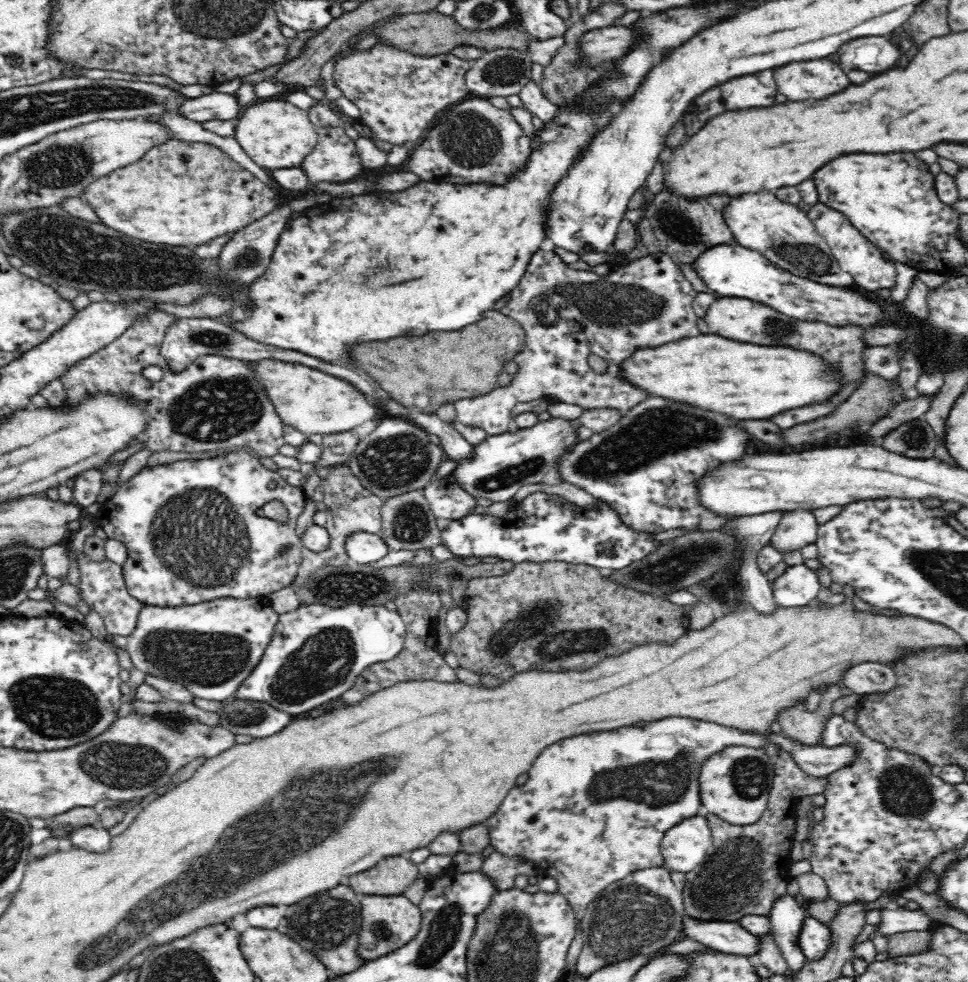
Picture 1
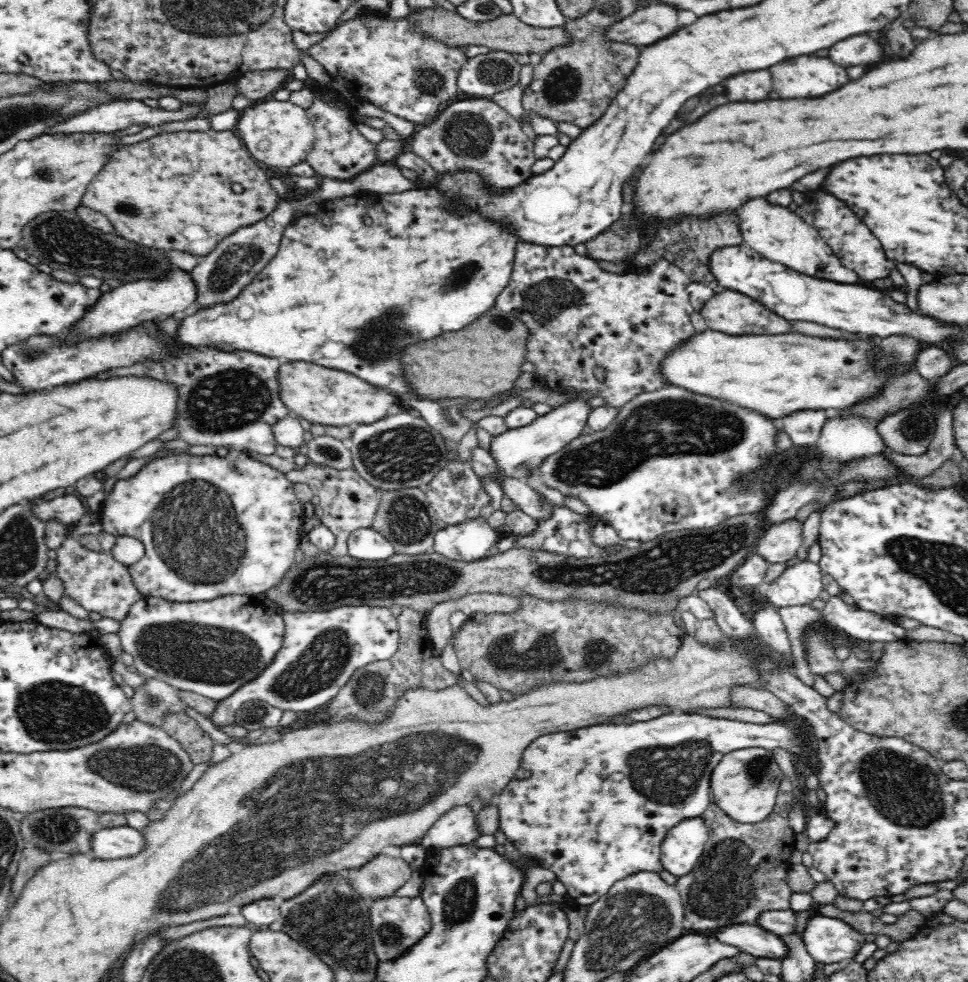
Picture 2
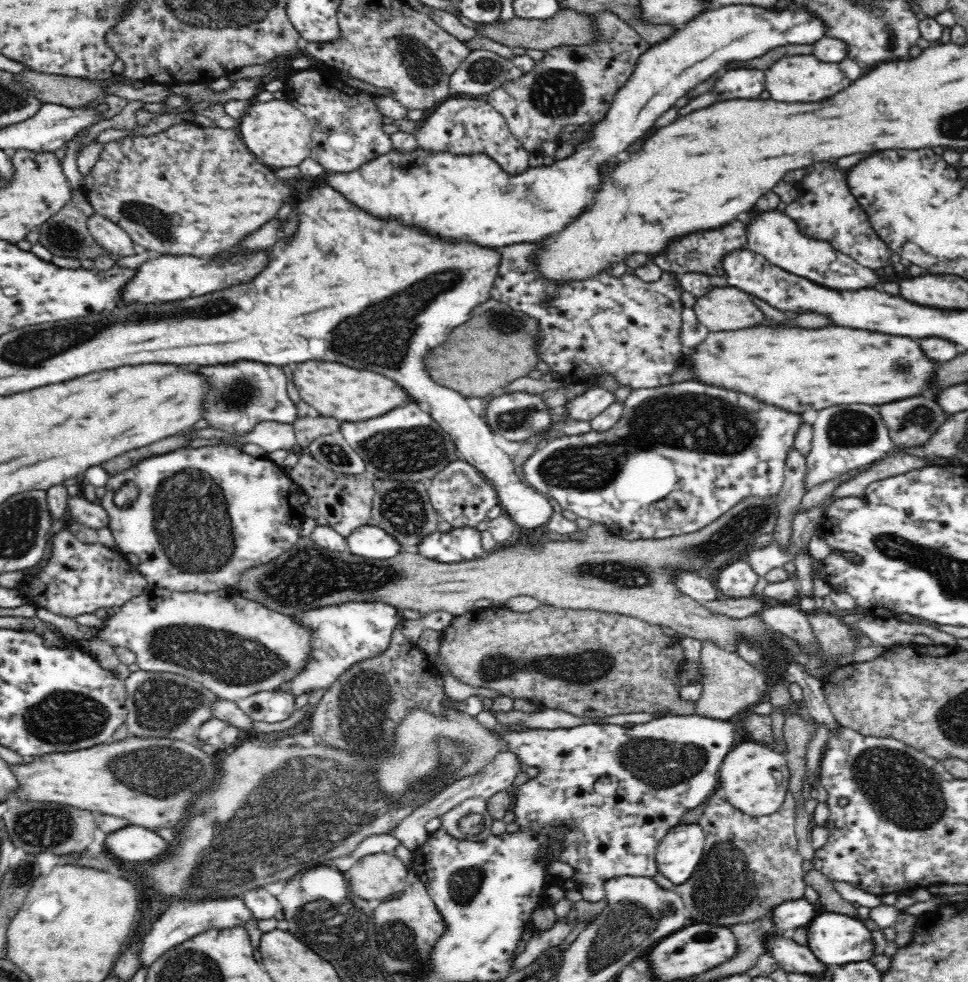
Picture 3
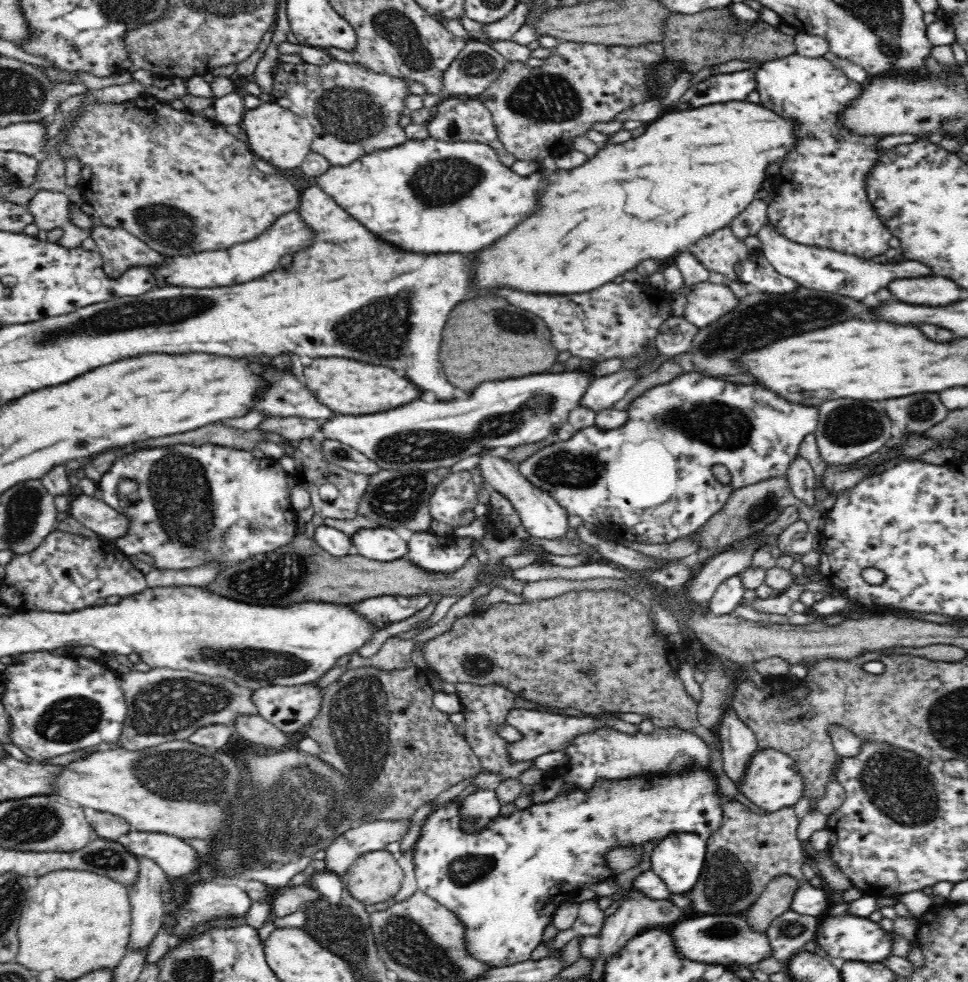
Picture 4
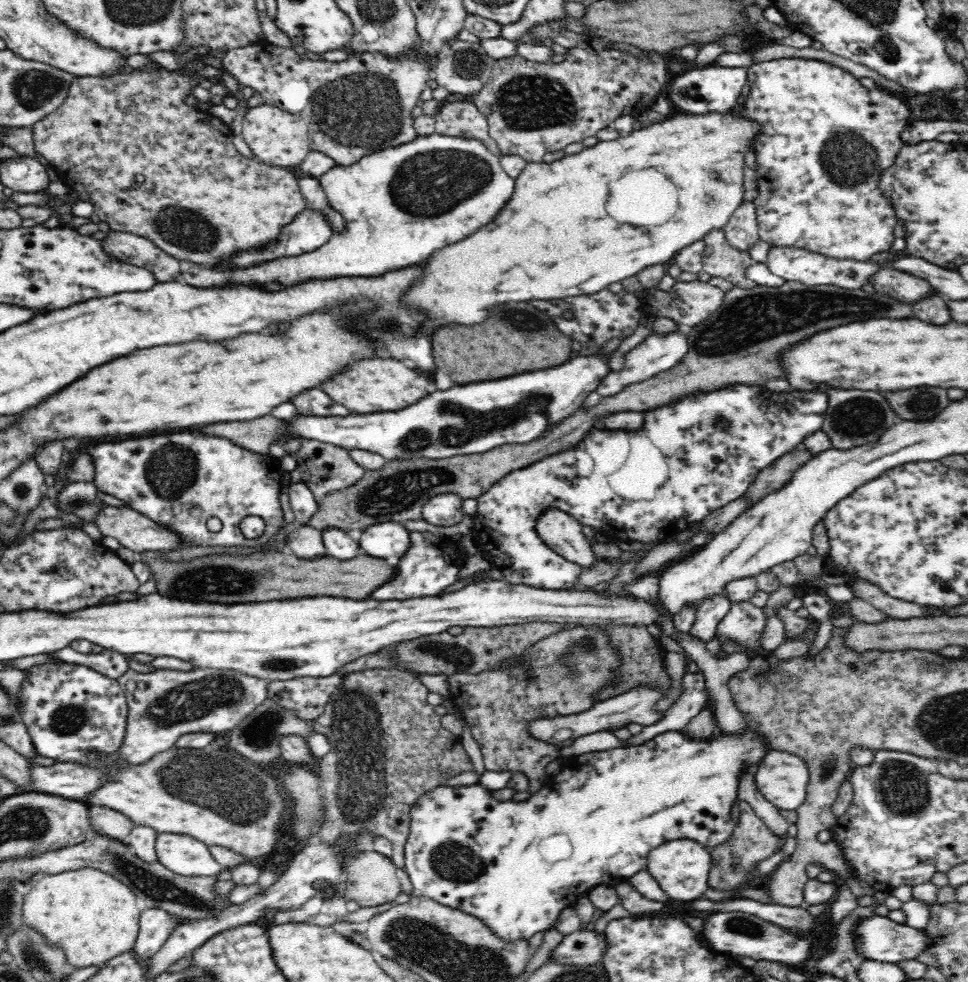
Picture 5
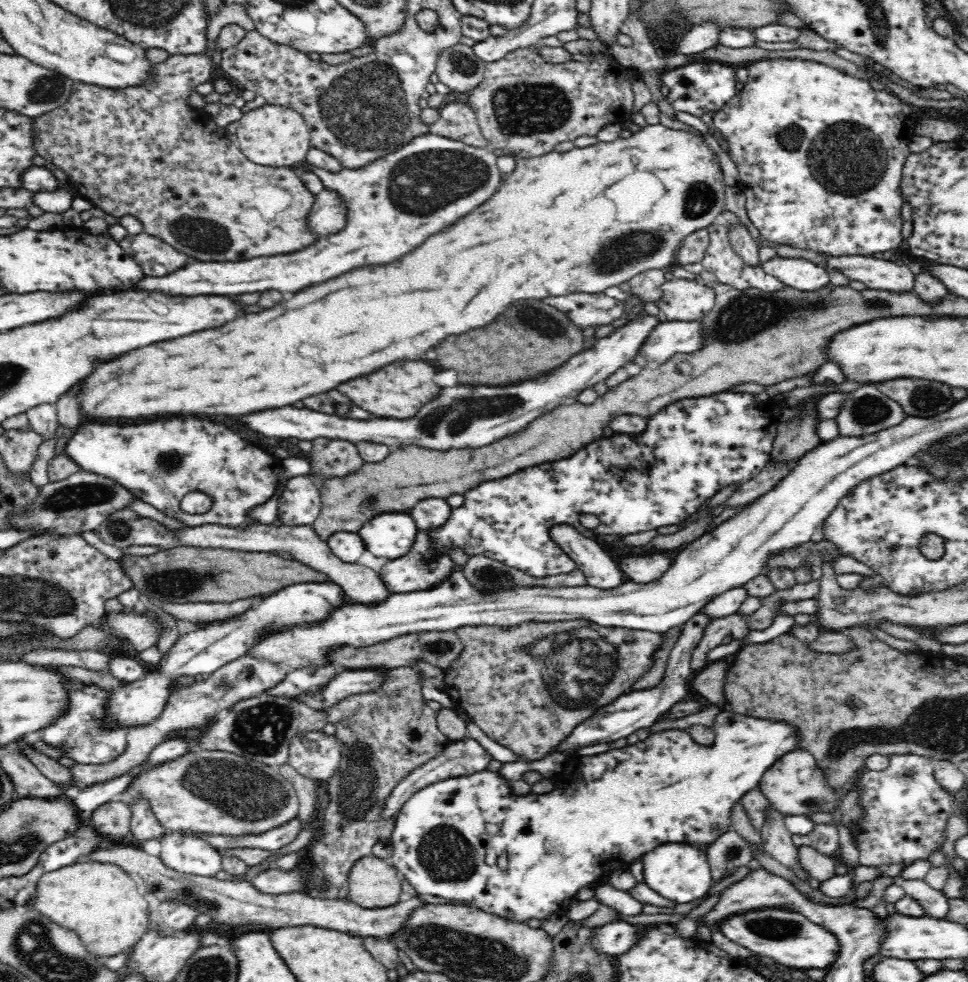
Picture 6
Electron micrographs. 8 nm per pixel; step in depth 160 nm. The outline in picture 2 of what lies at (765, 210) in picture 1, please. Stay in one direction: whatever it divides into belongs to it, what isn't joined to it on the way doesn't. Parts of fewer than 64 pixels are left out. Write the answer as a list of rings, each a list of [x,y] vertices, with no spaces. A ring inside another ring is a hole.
[[[752,198],[736,209],[735,215],[742,233],[742,244],[753,248],[769,261],[779,262],[788,269],[819,280],[846,285],[860,283],[856,271],[845,268],[820,233],[788,207],[772,204],[766,198]]]

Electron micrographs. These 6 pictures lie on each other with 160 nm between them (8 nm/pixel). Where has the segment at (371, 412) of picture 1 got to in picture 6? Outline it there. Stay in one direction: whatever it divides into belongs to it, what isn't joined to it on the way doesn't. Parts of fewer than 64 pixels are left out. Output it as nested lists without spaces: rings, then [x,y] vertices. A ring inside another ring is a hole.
[[[402,362],[402,364],[392,364],[384,366],[372,374],[366,374],[364,378],[356,378],[352,382],[340,384],[336,390],[340,394],[348,396],[356,406],[378,414],[378,416],[388,416],[388,418],[410,418],[418,412],[420,406],[430,402],[432,398],[438,396],[440,388],[432,382],[436,368],[426,364],[426,362]]]

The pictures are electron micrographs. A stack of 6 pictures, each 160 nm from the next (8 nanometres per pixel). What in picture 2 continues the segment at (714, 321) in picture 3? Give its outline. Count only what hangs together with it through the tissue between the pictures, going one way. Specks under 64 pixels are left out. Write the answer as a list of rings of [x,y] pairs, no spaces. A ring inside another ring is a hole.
[[[725,289],[721,294],[715,296],[704,304],[701,310],[709,330],[724,332],[724,334],[788,334],[792,332],[792,324],[778,314],[772,314],[756,300],[738,294],[735,290]]]

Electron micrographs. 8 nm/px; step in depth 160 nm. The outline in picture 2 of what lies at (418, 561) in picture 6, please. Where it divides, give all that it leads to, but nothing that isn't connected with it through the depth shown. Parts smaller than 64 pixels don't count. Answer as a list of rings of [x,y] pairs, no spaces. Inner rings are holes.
[[[484,516],[472,518],[460,524],[447,525],[440,529],[434,537],[434,551],[452,560],[477,561],[490,555],[490,550],[496,548],[500,542],[500,534],[496,528],[490,526]],[[339,606],[327,611],[291,610],[283,611],[285,624],[282,646],[272,662],[250,682],[246,682],[228,698],[217,701],[211,720],[213,724],[224,726],[234,723],[234,712],[245,702],[264,701],[283,711],[308,712],[318,706],[328,704],[338,691],[352,678],[360,667],[376,661],[389,659],[400,644],[399,622],[388,607],[380,606]]]

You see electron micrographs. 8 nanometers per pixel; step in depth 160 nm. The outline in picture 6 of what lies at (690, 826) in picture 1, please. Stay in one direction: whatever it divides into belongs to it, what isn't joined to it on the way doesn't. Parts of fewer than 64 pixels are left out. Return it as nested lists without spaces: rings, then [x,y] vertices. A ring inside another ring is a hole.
[[[684,842],[661,844],[647,852],[642,861],[646,885],[674,903],[686,904],[702,898],[713,884],[707,854],[696,845]]]

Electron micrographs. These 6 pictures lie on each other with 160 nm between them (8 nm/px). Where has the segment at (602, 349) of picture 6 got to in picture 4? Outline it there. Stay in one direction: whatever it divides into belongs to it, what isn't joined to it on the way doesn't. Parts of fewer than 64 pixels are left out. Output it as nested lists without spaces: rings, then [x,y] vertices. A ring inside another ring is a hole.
[[[580,370],[563,371],[561,373],[536,373],[528,378],[512,378],[500,382],[484,382],[480,384],[468,400],[456,398],[452,402],[422,402],[414,400],[406,406],[398,406],[394,410],[364,414],[364,416],[340,416],[325,420],[321,426],[323,438],[339,440],[376,462],[378,470],[398,471],[433,471],[436,468],[448,468],[456,462],[478,455],[487,446],[519,446],[540,442],[548,434],[560,430],[568,420],[569,413],[579,407],[582,394],[586,392],[589,382],[586,373]]]

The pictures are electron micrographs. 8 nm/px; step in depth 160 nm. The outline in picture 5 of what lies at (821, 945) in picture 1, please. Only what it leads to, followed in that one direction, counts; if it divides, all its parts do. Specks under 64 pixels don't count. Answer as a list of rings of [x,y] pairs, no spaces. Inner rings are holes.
[[[872,915],[864,920],[856,920],[852,928],[852,941],[854,941],[854,951],[856,956],[861,956],[868,960],[877,960],[878,962],[889,962],[897,964],[902,960],[912,960],[926,952],[928,948],[928,939],[924,930],[914,929],[902,924],[898,924],[886,916]]]

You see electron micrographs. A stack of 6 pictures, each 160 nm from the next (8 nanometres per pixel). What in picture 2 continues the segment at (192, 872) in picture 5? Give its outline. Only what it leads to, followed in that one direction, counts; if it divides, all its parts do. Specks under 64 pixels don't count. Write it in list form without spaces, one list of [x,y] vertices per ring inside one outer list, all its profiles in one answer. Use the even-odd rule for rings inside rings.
[[[130,826],[101,827],[90,838],[90,847],[98,859],[116,859],[138,854],[144,848],[142,833]]]

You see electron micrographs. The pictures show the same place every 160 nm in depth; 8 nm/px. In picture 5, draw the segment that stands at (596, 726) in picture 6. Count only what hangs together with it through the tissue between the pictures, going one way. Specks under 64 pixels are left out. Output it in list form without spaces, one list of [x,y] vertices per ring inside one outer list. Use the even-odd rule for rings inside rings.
[[[722,590],[720,594],[710,596],[710,598],[704,598],[697,606],[696,620],[689,633],[694,638],[699,638],[706,643],[717,637],[717,626],[728,614],[731,604],[725,590]]]

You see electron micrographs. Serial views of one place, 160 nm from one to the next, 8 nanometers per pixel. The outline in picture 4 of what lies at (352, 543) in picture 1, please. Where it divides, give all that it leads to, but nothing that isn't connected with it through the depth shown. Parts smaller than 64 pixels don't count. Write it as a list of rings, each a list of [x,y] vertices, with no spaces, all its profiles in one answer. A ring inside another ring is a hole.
[[[384,527],[359,528],[351,539],[357,554],[373,561],[394,561],[409,551],[394,530]]]

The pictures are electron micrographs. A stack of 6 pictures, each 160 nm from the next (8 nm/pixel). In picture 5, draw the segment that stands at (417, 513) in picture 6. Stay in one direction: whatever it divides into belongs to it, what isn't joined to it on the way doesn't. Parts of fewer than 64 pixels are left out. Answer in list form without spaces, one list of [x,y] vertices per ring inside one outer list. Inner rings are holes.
[[[444,492],[429,498],[422,507],[423,520],[436,526],[460,524],[466,512],[462,508],[464,498],[453,492]]]

